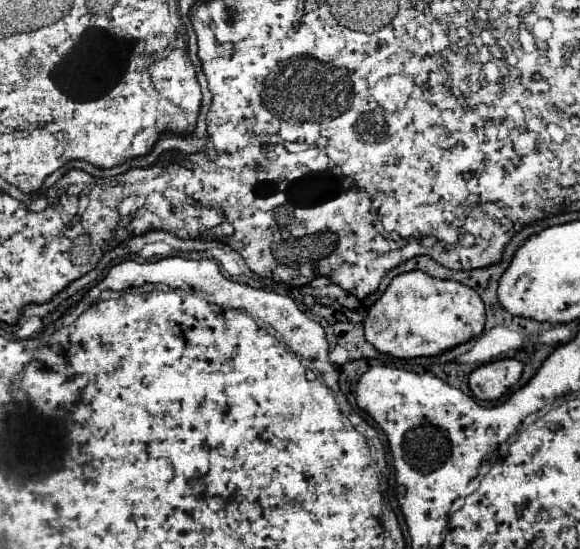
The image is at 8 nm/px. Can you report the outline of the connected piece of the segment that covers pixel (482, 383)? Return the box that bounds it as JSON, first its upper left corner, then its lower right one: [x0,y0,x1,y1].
[468,358,522,400]

